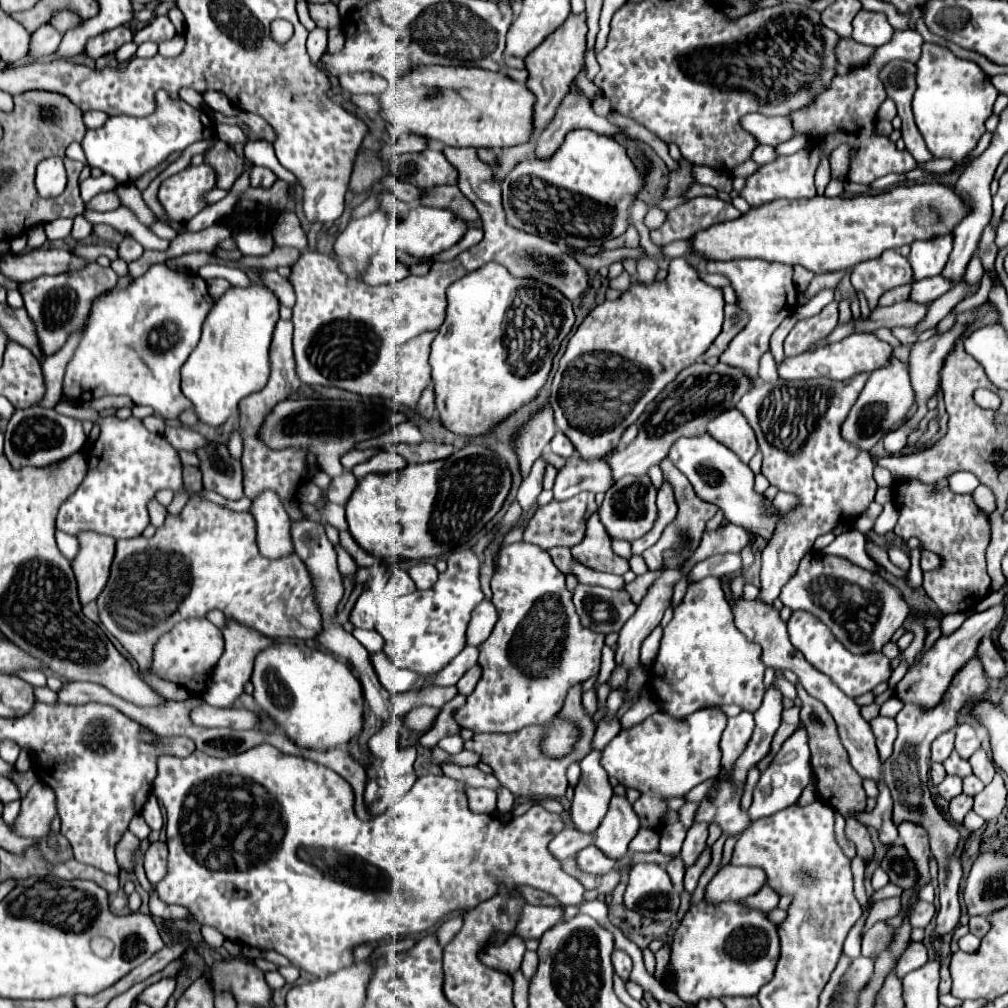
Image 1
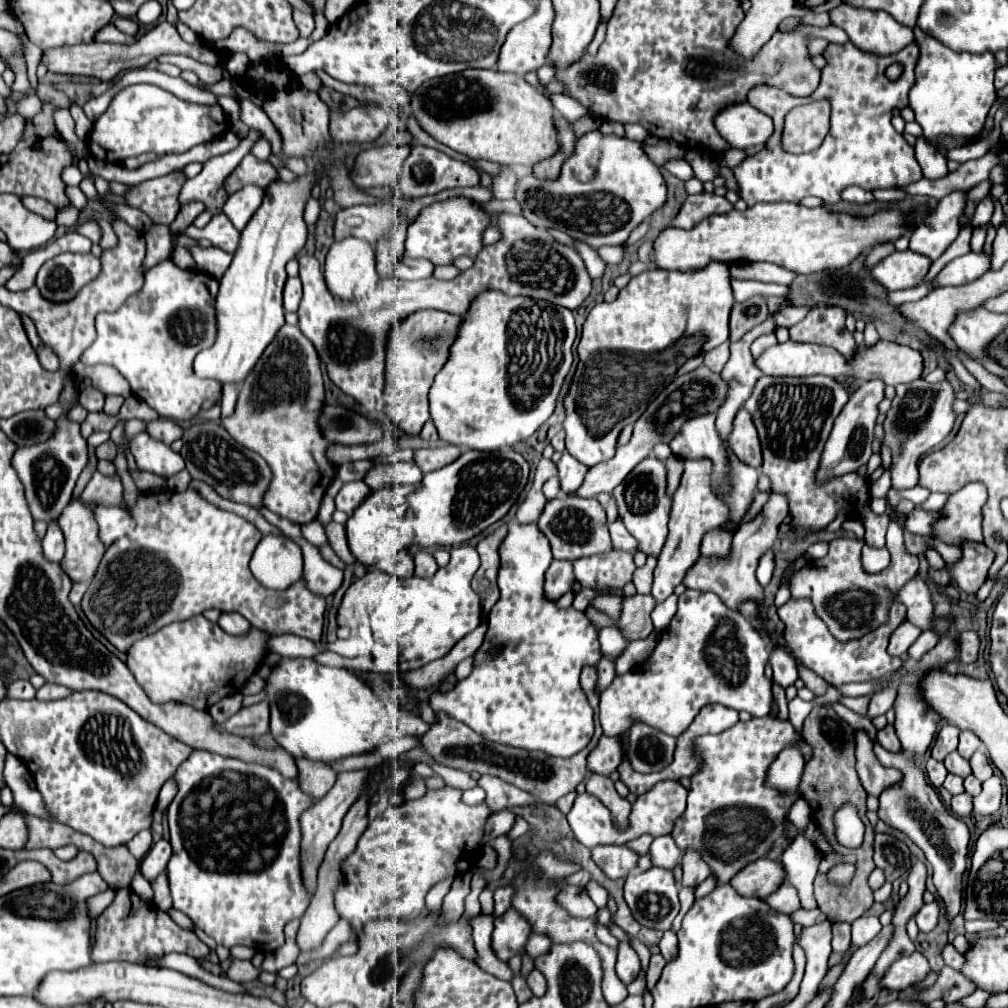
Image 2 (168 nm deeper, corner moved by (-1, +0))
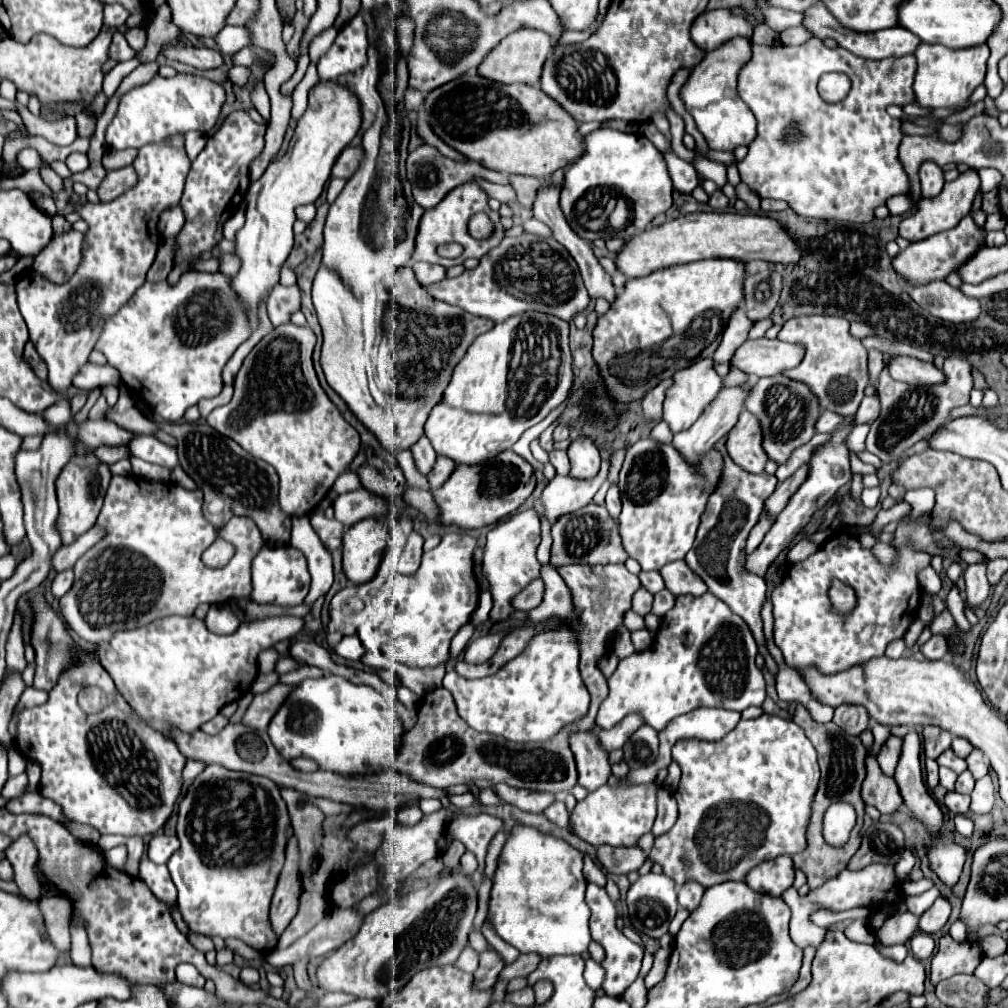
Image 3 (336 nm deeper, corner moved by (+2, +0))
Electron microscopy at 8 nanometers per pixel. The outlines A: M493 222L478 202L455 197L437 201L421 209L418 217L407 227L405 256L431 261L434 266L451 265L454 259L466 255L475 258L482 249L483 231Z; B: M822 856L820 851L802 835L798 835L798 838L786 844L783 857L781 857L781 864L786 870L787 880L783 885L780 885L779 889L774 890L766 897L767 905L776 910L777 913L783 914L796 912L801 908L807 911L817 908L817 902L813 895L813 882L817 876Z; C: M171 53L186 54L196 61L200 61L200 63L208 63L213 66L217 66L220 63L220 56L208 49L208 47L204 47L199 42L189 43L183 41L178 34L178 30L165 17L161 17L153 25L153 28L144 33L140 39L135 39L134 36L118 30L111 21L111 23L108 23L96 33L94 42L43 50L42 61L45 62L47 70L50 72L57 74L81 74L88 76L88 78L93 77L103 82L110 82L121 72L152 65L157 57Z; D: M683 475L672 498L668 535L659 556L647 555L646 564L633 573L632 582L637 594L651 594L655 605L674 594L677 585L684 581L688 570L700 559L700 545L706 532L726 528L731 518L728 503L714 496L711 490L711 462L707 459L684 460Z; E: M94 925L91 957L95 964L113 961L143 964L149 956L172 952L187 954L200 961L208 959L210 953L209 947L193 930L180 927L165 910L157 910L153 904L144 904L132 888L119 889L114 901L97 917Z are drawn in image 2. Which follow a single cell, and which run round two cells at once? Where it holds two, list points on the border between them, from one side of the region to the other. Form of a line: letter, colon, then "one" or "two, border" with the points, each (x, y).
A: one
B: two, border (785, 881), (795, 888), (801, 907)
C: two, border (136, 40), (128, 44), (94, 41)
D: two, border (657, 556), (652, 572), (651, 593)
E: one

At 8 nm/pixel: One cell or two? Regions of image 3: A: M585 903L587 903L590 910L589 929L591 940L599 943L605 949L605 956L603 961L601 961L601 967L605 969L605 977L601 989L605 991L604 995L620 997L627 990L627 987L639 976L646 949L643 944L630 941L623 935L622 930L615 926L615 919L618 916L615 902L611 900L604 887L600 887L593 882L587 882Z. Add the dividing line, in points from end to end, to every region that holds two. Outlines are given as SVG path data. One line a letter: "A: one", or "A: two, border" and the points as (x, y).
A: one

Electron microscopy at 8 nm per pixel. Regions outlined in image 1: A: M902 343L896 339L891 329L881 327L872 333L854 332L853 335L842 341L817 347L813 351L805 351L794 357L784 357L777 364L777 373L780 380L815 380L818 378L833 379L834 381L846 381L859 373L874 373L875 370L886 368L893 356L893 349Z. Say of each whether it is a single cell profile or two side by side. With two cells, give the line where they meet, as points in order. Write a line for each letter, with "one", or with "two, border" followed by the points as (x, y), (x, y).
A: two, border (872, 332), (880, 340), (882, 339), (894, 347)

